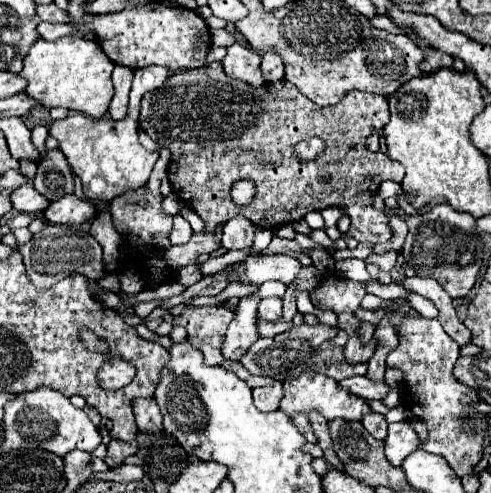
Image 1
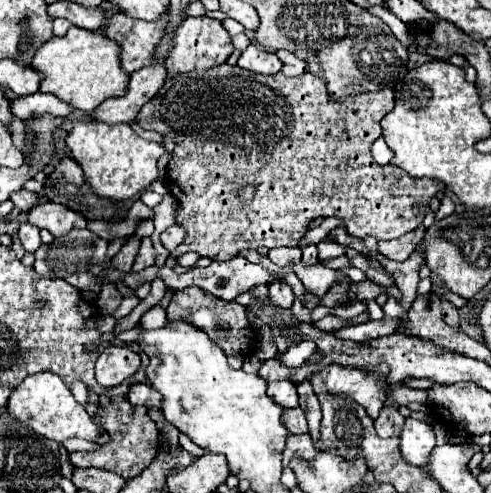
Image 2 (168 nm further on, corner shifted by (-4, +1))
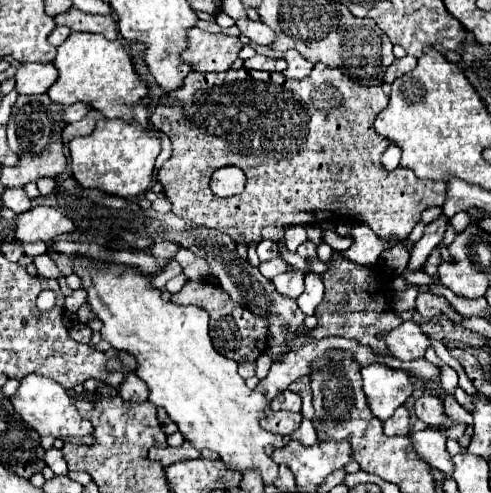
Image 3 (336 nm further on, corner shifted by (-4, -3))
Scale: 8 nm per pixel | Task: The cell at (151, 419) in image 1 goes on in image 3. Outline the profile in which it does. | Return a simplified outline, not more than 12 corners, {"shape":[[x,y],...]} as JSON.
{"shape":[[136,376],[124,378],[118,388],[126,402],[146,402],[148,386]]}

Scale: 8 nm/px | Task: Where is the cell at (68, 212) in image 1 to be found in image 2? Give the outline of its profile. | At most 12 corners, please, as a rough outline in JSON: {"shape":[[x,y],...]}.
{"shape":[[56,202],[36,204],[28,222],[60,238],[86,218]]}

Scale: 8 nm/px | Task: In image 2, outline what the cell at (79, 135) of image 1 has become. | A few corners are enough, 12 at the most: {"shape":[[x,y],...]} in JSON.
{"shape":[[78,122],[66,144],[102,198],[156,180],[160,142],[128,124]]}

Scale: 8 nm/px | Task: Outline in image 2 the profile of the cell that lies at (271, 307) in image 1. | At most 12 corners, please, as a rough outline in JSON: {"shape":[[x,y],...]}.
{"shape":[[286,280],[270,282],[270,300],[280,308],[294,304]]}

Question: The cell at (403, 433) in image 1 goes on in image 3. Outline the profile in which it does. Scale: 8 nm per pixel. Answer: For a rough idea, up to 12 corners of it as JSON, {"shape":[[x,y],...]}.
{"shape":[[438,430],[410,434],[420,460],[444,474],[454,468],[446,436]]}

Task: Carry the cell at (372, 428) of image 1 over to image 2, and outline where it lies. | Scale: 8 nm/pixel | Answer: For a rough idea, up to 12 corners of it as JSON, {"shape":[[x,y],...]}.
{"shape":[[386,404],[374,420],[378,436],[400,436],[404,416]]}

